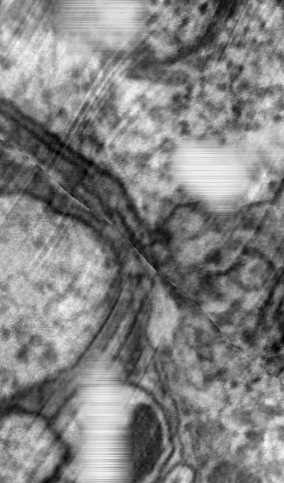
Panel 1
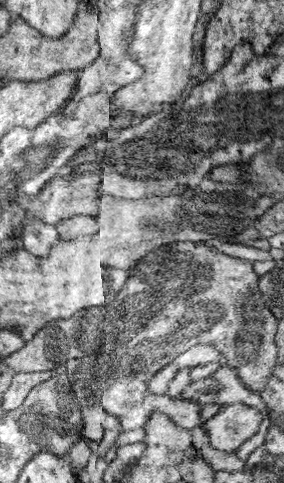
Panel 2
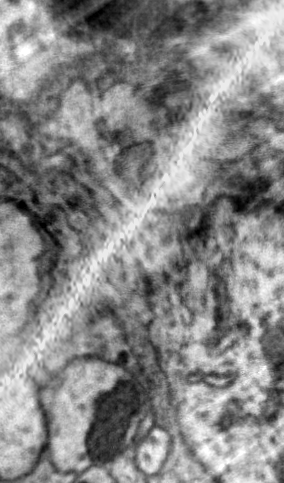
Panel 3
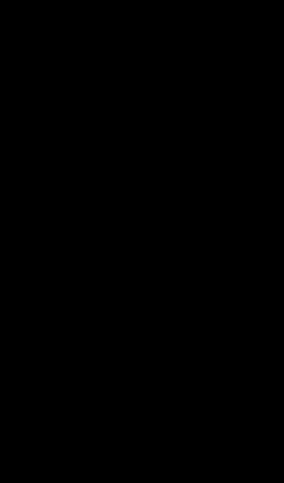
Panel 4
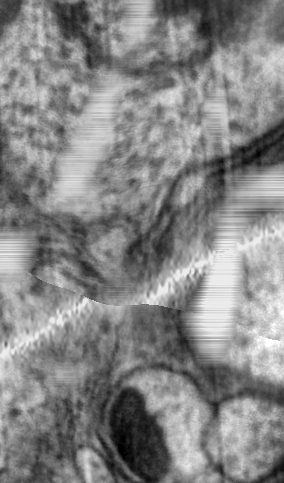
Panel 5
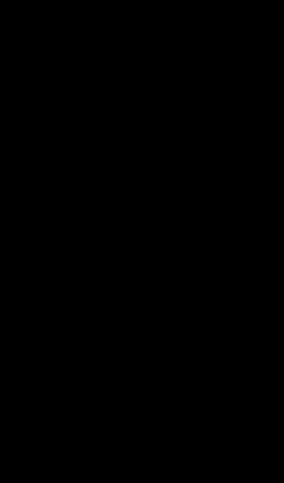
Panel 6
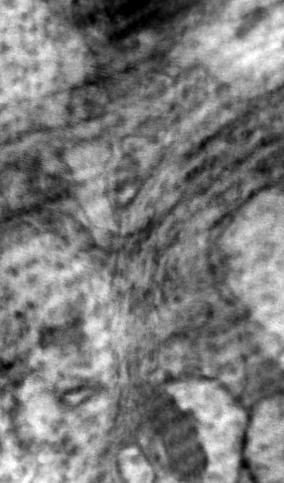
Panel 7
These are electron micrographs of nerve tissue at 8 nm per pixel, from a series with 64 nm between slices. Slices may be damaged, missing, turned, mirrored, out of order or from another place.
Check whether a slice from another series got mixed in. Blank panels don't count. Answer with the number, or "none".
2

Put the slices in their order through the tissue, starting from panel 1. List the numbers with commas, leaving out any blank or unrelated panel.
1, 5, 7, 3

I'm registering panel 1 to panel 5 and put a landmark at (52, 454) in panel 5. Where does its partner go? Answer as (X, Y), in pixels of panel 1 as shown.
(215, 477)

